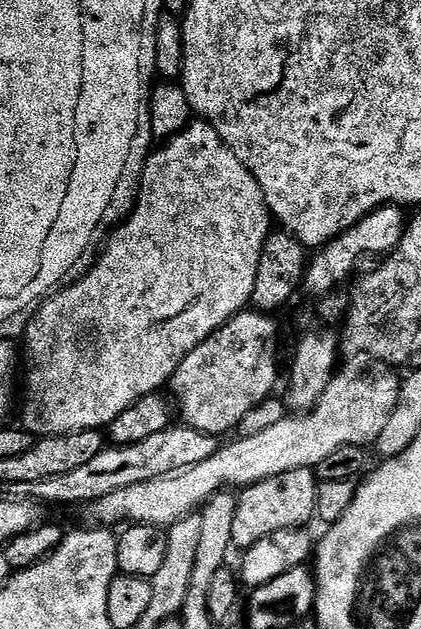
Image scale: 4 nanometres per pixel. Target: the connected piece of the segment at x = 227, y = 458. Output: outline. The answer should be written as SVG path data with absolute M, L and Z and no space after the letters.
M339 371L310 412L287 414L276 426L270 426L260 434L234 438L231 444L223 443L216 454L200 462L200 466L116 490L89 505L88 511L94 519L91 521L98 526L125 525L127 522L151 524L153 528L166 530L184 517L195 515L218 492L241 490L256 482L276 478L276 474L288 474L288 470L317 469L318 464L340 450L340 446L373 445L384 426L388 426L388 418L392 418L392 410L396 410L402 389L402 380L394 373L397 371L382 371L386 372Z

